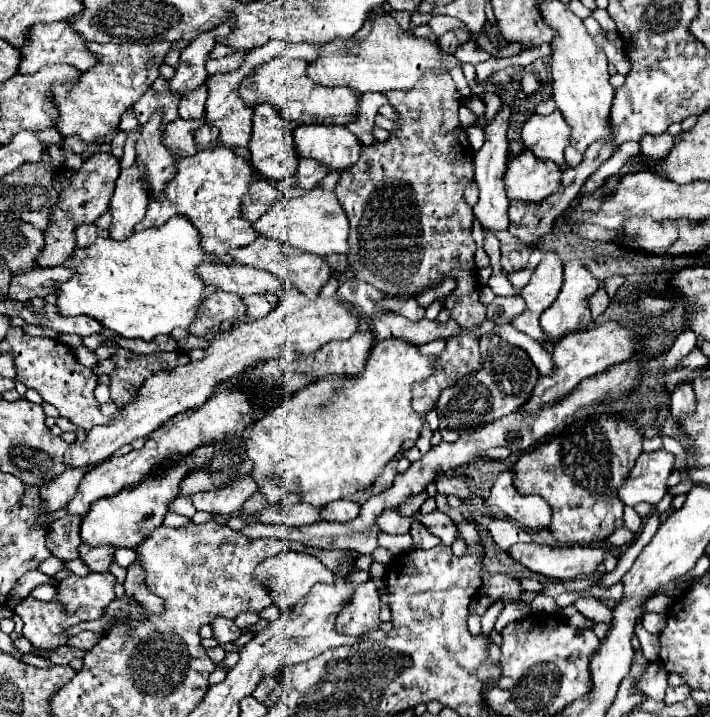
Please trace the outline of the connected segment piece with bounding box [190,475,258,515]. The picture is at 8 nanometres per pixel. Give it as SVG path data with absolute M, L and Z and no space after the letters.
M246 475L246 477L238 479L236 483L232 481L230 485L222 487L222 489L194 493L190 499L192 499L192 505L196 507L196 511L206 511L206 513L218 515L218 513L236 511L256 491L258 491L258 487L256 487L254 479L250 475Z

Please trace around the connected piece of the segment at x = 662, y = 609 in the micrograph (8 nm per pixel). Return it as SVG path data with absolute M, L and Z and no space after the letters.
M659 593L649 599L649 601L642 606L642 611L644 611L644 613L654 612L667 614L668 609L670 609L670 605L672 605L672 603L673 600L671 598L662 593Z

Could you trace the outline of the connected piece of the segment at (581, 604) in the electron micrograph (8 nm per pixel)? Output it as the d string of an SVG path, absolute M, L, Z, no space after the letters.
M581 598L573 604L586 618L594 622L609 624L613 618L613 610L593 598Z

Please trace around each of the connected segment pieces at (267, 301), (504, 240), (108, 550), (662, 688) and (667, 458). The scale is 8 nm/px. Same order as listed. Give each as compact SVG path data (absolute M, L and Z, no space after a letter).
M266 293L266 295L248 295L242 297L244 305L246 305L246 315L252 317L252 320L265 317L277 305L279 295L276 293Z
M500 231L496 235L500 239L500 253L502 253L502 259L500 263L504 265L504 271L518 271L518 269L524 269L526 263L528 263L528 257L532 253L530 247L522 245L516 237L512 237L508 231Z
M80 545L80 561L90 569L90 571L108 571L110 563L114 561L114 551L116 547L88 547Z
M650 663L648 669L636 679L636 689L654 701L664 701L668 685L668 672L660 663Z
M654 451L654 453L640 453L624 487L620 487L618 497L626 505L634 507L642 501L656 505L664 493L668 491L666 479L674 469L674 457L668 451Z

